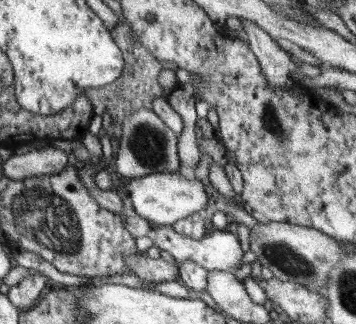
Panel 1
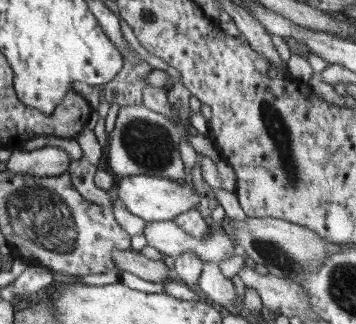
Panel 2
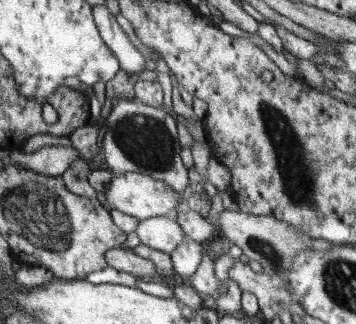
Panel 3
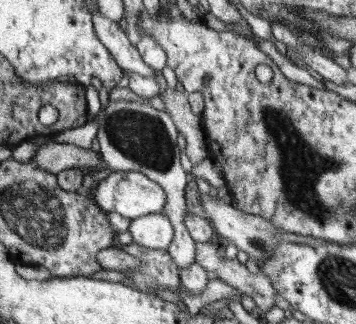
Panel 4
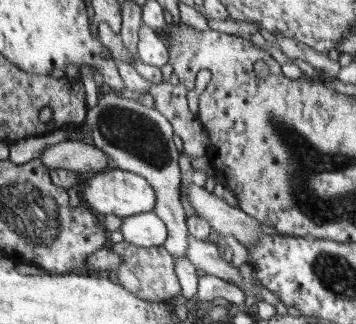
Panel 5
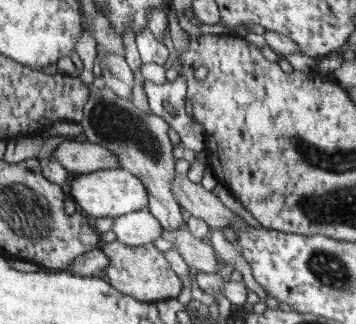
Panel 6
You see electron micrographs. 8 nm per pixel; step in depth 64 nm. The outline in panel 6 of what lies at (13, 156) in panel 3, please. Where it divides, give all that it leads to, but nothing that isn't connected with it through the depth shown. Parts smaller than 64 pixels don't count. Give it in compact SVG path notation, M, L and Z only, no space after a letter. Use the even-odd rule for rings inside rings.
M61 142L51 150L51 156L71 174L87 174L95 170L115 170L121 168L119 160L111 150L99 144L87 142Z

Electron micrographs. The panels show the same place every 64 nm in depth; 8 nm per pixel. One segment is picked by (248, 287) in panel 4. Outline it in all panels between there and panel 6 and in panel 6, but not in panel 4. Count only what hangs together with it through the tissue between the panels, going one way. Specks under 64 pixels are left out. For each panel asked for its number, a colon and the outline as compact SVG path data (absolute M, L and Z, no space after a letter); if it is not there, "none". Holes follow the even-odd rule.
5: M189 234L189 248L187 248L187 256L185 256L193 266L195 270L203 270L205 274L211 274L215 278L221 278L221 280L227 280L227 282L235 282L239 288L243 290L251 290L251 294L257 298L257 302L261 300L259 296L259 288L257 286L251 286L253 282L251 280L245 280L239 276L239 270L233 270L231 264L227 264L219 252L217 252L217 246L213 240L197 240Z
6: M185 226L177 228L177 230L165 230L161 238L171 240L175 244L175 252L179 252L179 256L183 256L183 260L187 262L187 266L191 270L197 272L205 272L205 274L219 274L219 262L217 262L217 254L213 252L209 240L199 240L195 238Z

